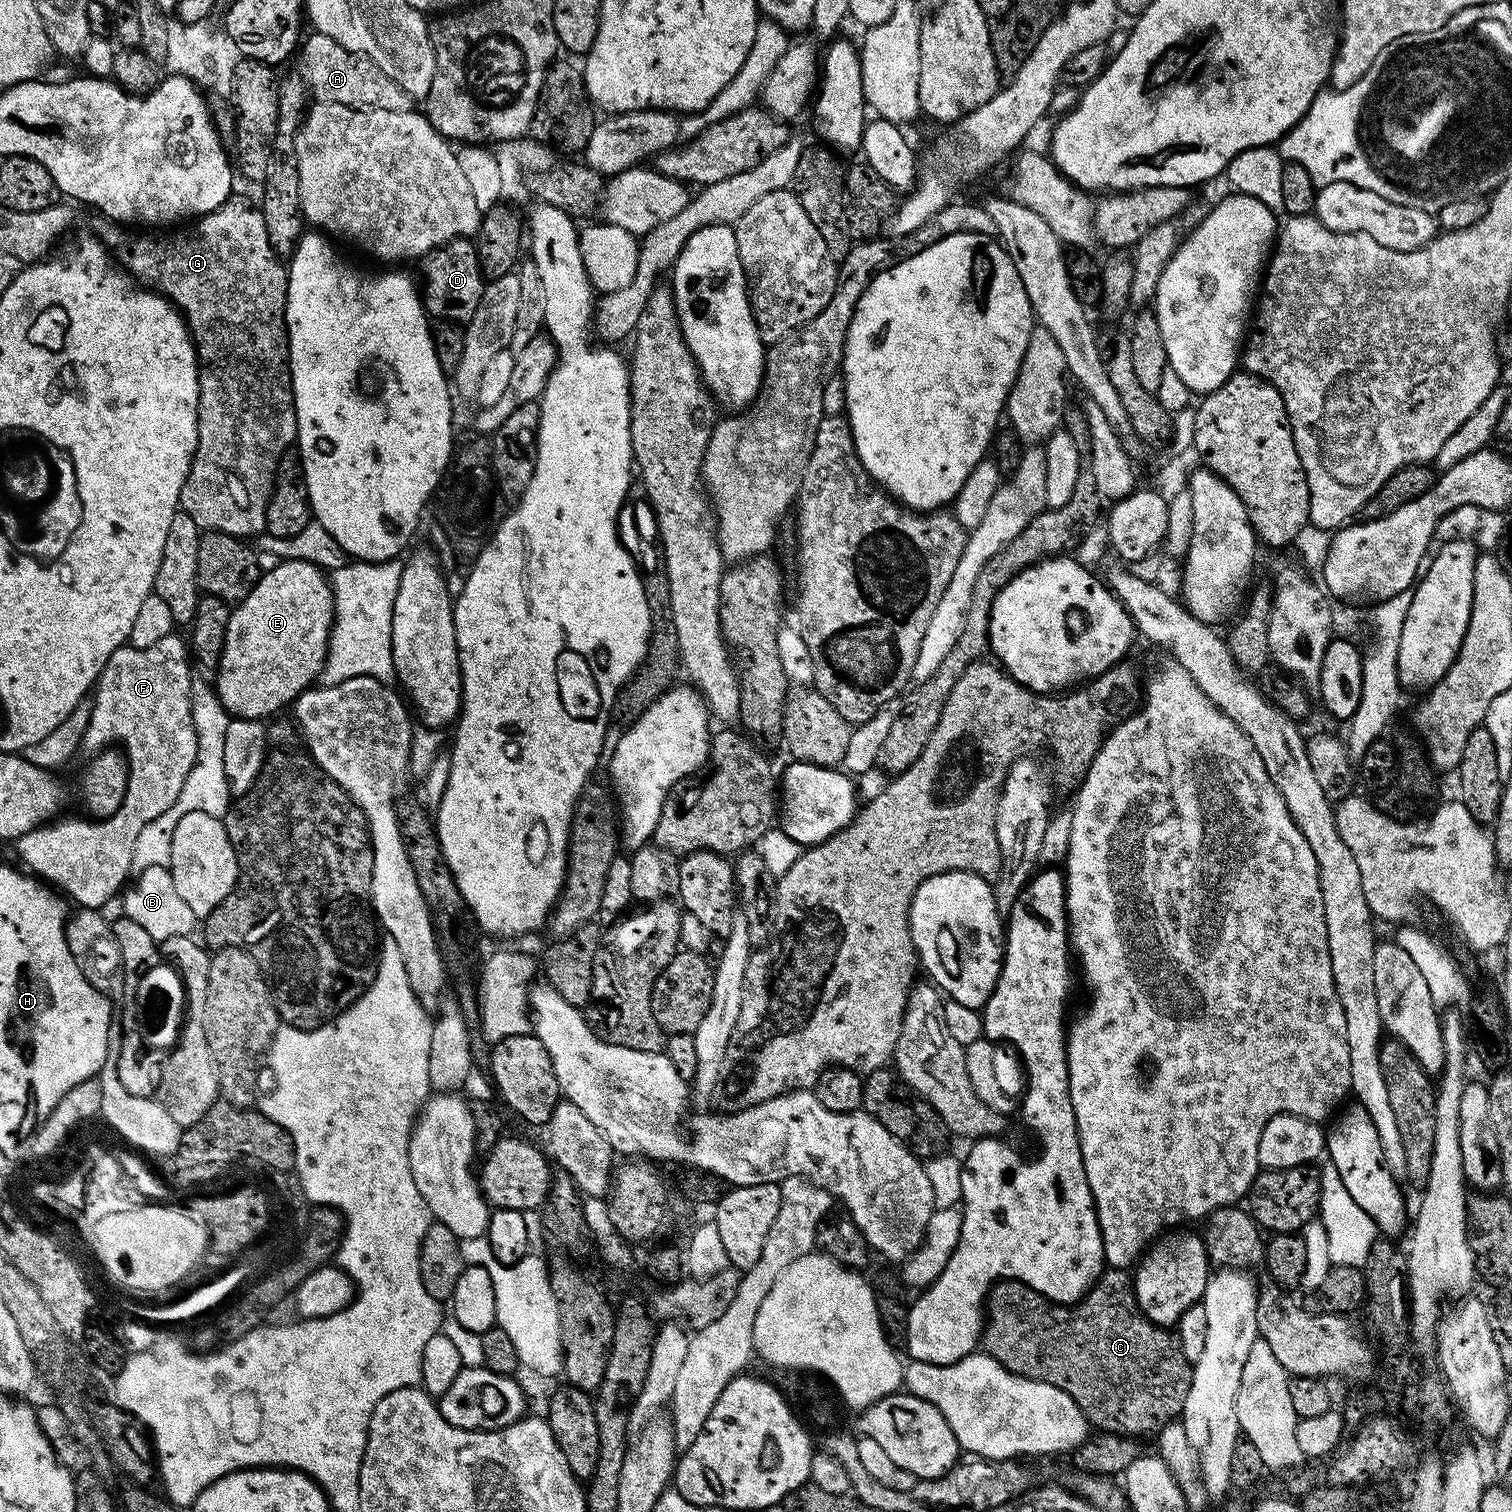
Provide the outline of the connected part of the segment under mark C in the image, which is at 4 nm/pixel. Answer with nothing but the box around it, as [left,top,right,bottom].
[982,1268,1193,1438]

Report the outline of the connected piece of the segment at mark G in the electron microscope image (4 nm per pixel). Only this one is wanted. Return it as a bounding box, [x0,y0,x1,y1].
[98,194,296,538]

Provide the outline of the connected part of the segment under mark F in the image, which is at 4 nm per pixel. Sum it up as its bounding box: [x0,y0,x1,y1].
[14,635,198,909]

